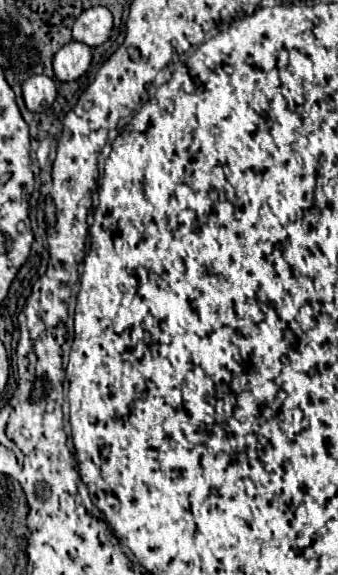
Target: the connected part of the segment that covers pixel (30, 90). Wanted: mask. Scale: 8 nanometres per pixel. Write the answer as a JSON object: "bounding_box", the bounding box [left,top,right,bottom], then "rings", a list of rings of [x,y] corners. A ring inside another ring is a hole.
{"bounding_box":[23,75,57,113],"rings":[[[33,75],[29,77],[23,85],[23,101],[27,105],[29,111],[37,113],[37,111],[45,111],[45,103],[47,109],[53,105],[55,97],[57,97],[57,87],[53,83],[53,79],[49,79],[47,75]]]}

